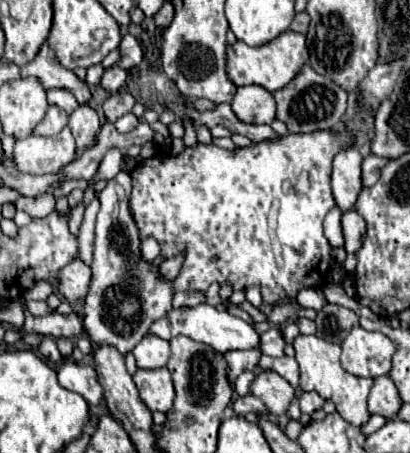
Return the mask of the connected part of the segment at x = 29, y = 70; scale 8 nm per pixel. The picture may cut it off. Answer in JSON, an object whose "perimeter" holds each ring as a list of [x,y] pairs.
{"perimeter":[[[43,44],[37,58],[25,66],[21,66],[21,76],[35,76],[43,82],[45,90],[51,90],[51,88],[65,88],[69,90],[79,104],[87,104],[91,100],[91,90],[87,86],[85,80],[79,80],[75,76],[73,70],[65,68],[59,64],[59,60],[55,58],[53,50]]]}

